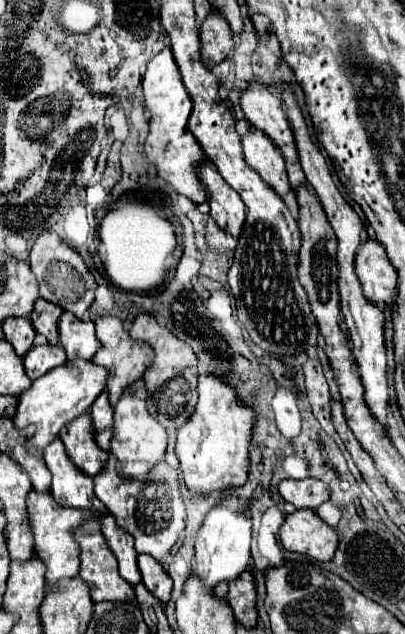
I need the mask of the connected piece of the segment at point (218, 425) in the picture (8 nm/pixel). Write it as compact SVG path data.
M199 374L197 392L199 402L193 414L187 424L177 430L177 456L185 486L195 494L195 498L201 498L247 482L249 442L255 428L255 412L237 396L235 388L213 374Z

